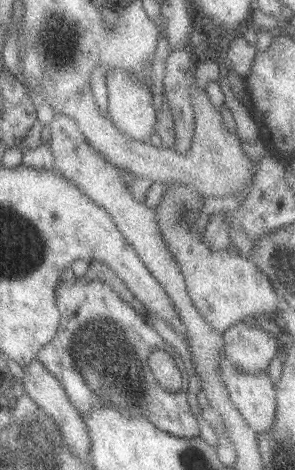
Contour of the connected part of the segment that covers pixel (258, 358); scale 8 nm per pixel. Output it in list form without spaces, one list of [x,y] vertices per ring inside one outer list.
[[[257,320],[234,323],[221,336],[223,355],[245,373],[266,371],[278,347],[276,338],[267,334]]]

